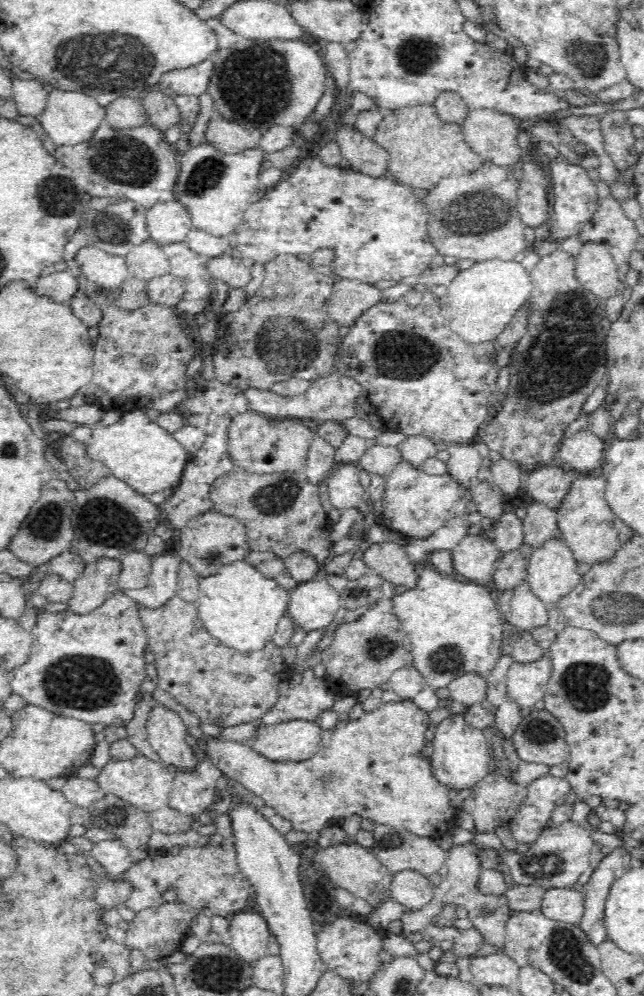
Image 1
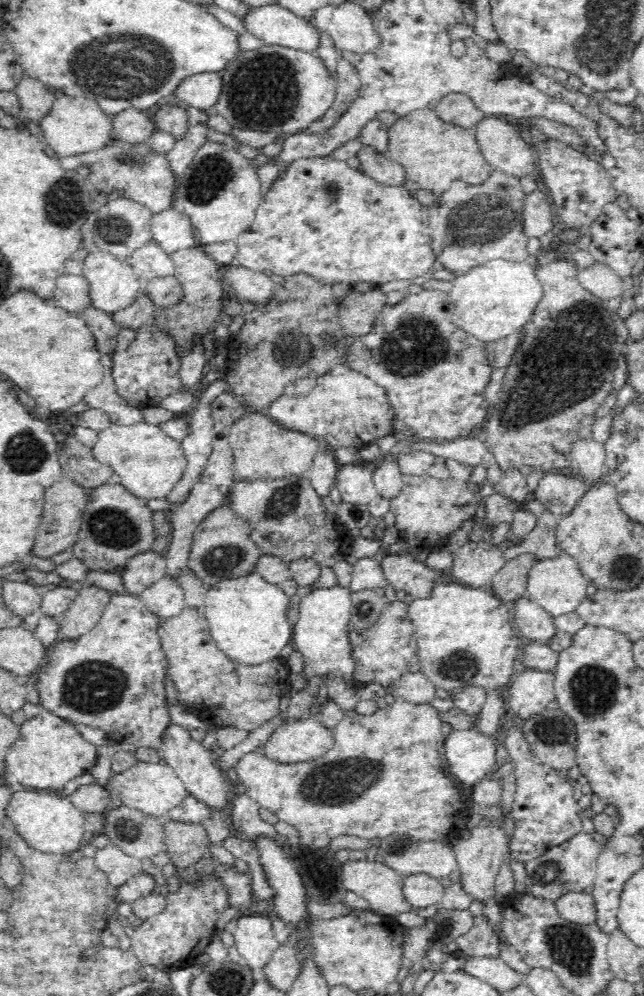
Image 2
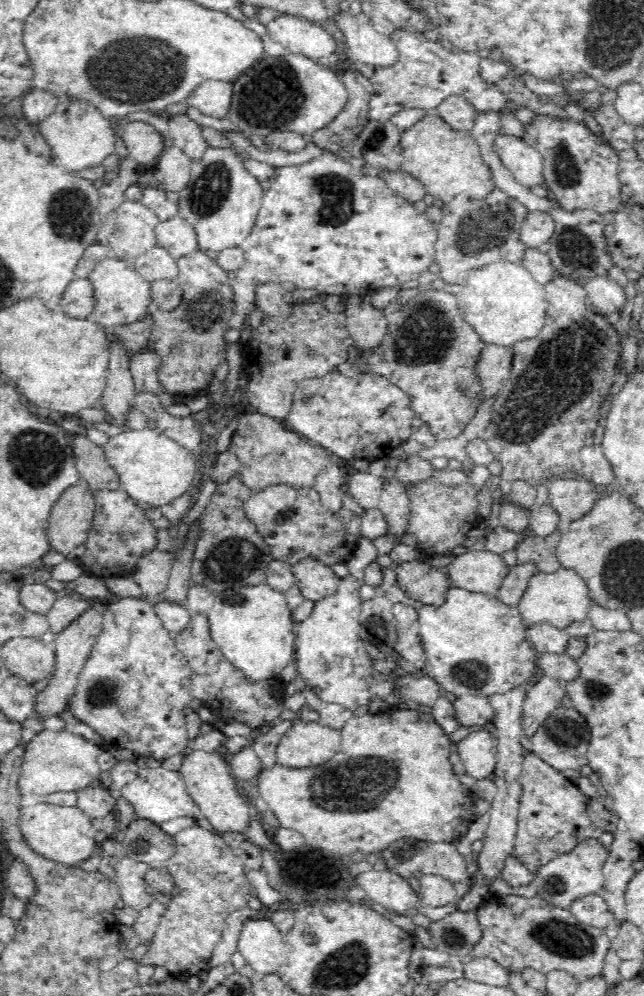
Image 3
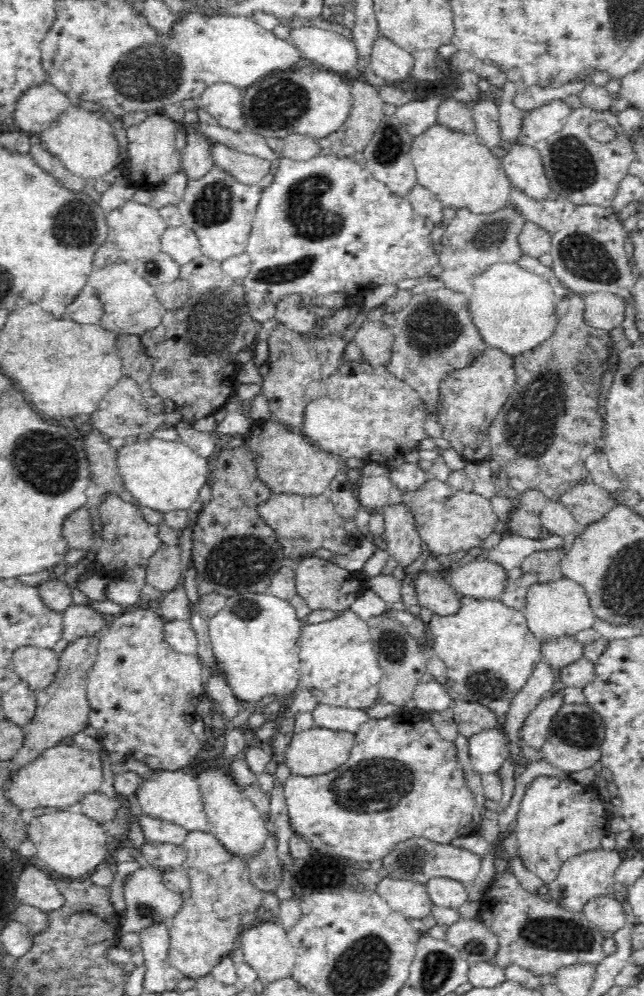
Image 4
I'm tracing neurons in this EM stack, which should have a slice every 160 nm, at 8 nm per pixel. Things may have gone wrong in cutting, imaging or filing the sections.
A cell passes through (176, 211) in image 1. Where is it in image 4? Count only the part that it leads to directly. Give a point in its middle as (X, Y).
(179, 241)

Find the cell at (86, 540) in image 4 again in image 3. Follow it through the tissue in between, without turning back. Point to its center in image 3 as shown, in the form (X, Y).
(69, 524)

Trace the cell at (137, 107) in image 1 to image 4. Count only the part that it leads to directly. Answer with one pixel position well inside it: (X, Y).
(152, 155)

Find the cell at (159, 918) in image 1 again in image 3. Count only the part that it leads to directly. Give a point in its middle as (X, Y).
(211, 880)

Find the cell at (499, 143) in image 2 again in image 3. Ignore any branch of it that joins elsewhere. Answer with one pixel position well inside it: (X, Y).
(526, 164)

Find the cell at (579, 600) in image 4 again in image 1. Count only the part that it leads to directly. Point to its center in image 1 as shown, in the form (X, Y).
(552, 572)

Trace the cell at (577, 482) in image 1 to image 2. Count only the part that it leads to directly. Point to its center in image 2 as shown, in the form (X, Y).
(614, 553)

